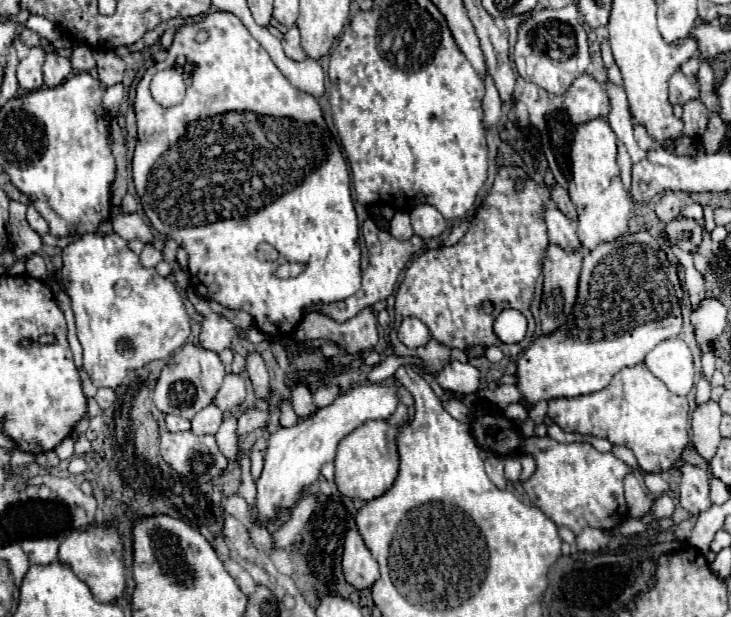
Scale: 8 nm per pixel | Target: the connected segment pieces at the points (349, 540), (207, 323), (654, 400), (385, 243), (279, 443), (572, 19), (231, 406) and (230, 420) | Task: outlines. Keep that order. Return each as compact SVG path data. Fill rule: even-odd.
M348 530L344 538L342 572L348 584L352 584L358 590L370 588L376 582L376 576L380 576L378 564L374 556L368 552L358 530Z
M186 290L188 300L192 302L192 306L204 314L202 320L202 332L200 332L200 346L212 352L222 352L226 348L230 348L232 338L236 336L236 326L232 322L228 322L224 316L214 314L208 306L208 302L200 296L194 294L194 290Z
M644 364L622 368L600 392L550 400L548 416L564 432L592 434L630 448L644 472L668 472L688 446L688 400L670 392Z
M372 220L364 222L362 232L364 232L364 240L366 240L366 246L368 246L368 252L370 252L368 268L362 272L362 288L354 296L350 296L348 300L340 300L340 302L326 304L326 306L312 304L312 306L308 306L308 310L328 312L328 316L332 316L334 320L348 320L348 318L356 316L356 312L360 312L364 308L370 308L372 304L376 304L380 300L386 300L394 292L398 276L406 268L406 264L410 262L414 250L422 250L422 238L420 236L412 236L410 240L396 240L390 232L378 228Z
M354 386L348 392L340 394L330 406L320 408L312 418L300 420L292 428L280 428L274 434L270 434L268 450L264 456L264 470L256 482L258 492L256 502L252 506L256 524L266 526L268 522L278 520L282 510L294 508L302 492L320 478L322 466L326 462L334 462L338 442L366 420L386 420L396 410L396 406L396 386Z
M576 4L560 10L540 10L526 14L518 26L518 40L514 46L514 64L524 80L530 80L550 94L562 94L568 84L586 72L590 64L586 32L578 18ZM568 56L568 58L562 58Z
M228 374L214 398L214 404L224 414L236 414L246 396L246 382L240 374Z
M226 416L226 420L222 422L220 430L216 432L216 444L220 448L220 452L228 458L228 460L236 460L238 458L238 448L234 442L234 430L236 430L236 418L234 416Z

